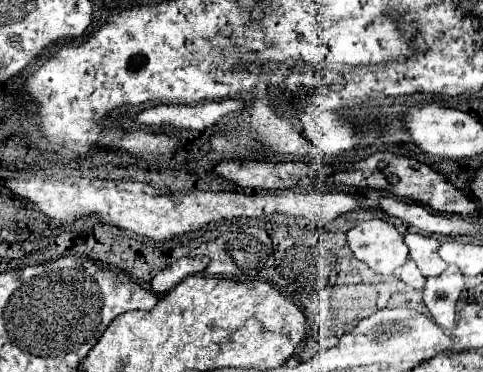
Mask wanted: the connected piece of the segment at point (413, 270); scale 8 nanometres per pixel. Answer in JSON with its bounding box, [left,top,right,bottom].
[400,260,426,290]

